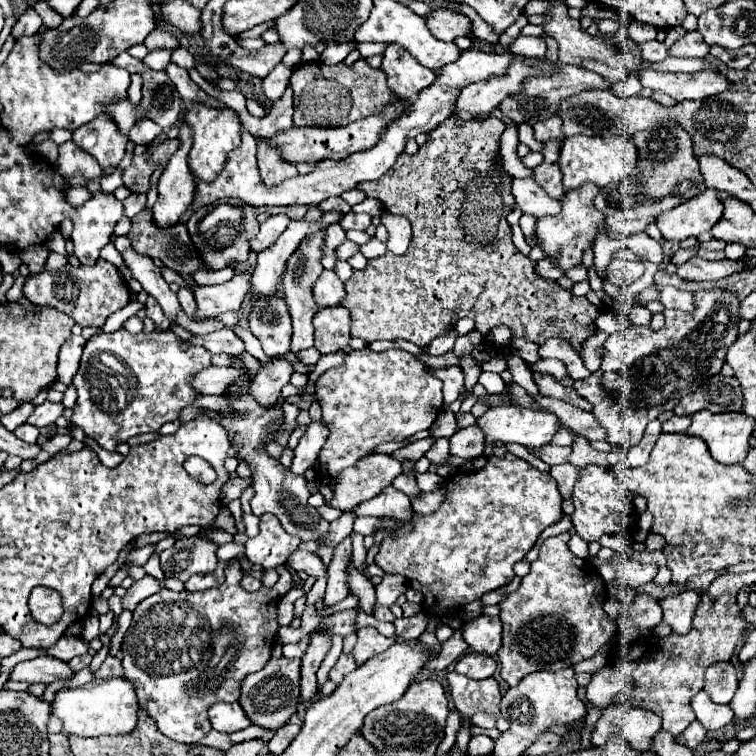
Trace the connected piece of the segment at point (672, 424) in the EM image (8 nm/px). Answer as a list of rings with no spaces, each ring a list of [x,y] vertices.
[[[674,415],[666,423],[662,423],[662,429],[670,431],[670,433],[684,433],[688,427],[690,427],[690,417],[678,417],[678,415]]]

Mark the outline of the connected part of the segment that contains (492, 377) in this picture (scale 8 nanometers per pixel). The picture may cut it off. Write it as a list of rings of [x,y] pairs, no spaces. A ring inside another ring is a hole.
[[[482,373],[482,375],[478,377],[478,383],[480,383],[482,387],[486,387],[486,391],[491,394],[504,391],[506,386],[505,382],[497,373]]]

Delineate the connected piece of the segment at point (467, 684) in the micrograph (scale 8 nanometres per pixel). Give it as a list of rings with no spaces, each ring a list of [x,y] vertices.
[[[456,671],[448,673],[450,681],[450,691],[456,709],[464,717],[472,717],[474,713],[490,713],[496,717],[496,728],[501,732],[508,729],[508,721],[502,719],[500,715],[500,699],[502,699],[502,689],[494,677],[476,681],[458,675]]]

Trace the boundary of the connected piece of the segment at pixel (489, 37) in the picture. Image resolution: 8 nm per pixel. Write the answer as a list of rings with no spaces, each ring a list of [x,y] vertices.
[[[460,3],[460,7],[446,7],[446,9],[469,17],[473,22],[473,33],[476,37],[494,45],[498,43],[499,36],[494,33],[492,27],[490,27],[490,25],[488,25],[469,5]]]

